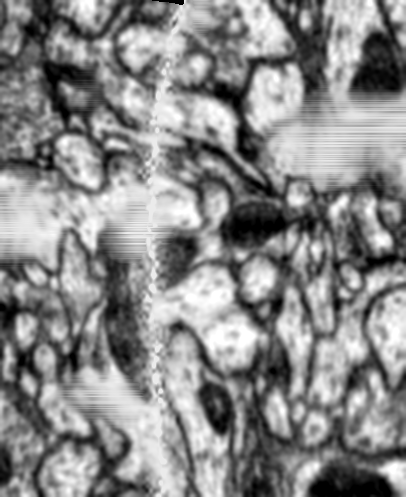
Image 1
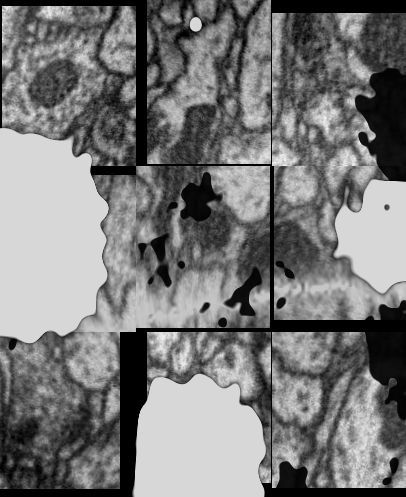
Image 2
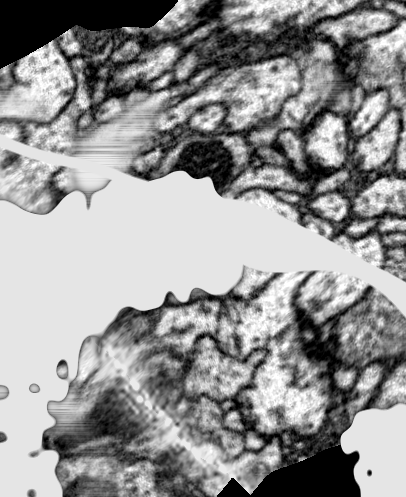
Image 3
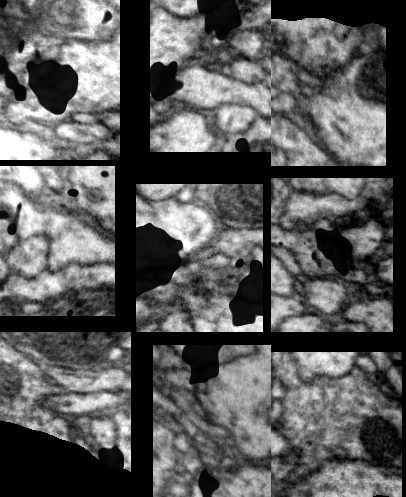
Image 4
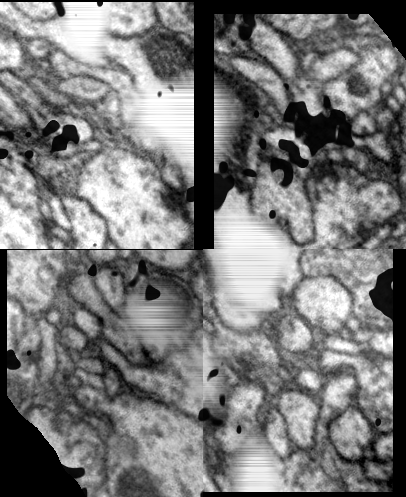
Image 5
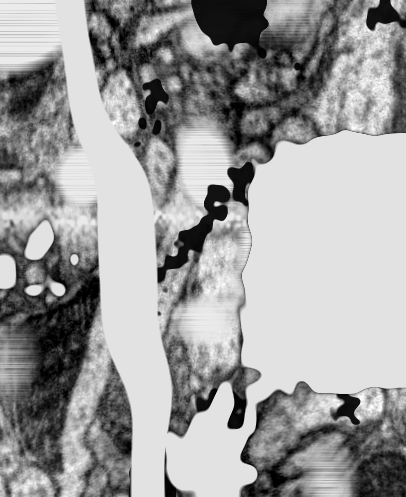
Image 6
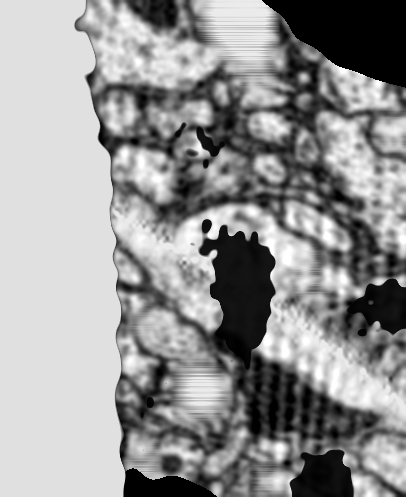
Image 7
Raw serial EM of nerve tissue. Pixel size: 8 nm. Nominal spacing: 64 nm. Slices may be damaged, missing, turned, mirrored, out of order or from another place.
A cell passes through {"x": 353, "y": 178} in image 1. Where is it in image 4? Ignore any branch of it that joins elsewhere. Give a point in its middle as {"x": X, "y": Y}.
{"x": 287, "y": 101}

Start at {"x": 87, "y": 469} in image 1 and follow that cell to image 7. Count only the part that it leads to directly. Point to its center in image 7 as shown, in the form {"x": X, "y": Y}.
{"x": 398, "y": 462}

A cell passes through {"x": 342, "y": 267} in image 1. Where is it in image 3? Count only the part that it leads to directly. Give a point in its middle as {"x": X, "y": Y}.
{"x": 114, "y": 106}

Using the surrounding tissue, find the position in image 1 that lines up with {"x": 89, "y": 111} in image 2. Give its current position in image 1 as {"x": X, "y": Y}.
{"x": 31, "y": 418}

